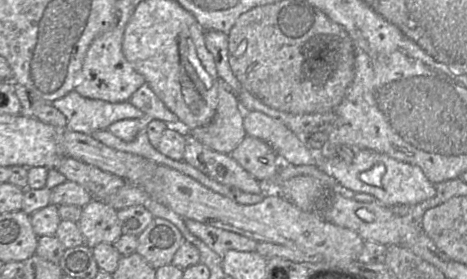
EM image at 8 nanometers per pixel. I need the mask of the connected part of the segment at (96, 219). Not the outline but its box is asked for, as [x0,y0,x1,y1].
[77,199,122,248]

